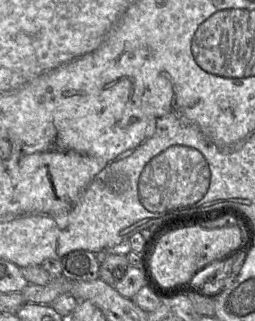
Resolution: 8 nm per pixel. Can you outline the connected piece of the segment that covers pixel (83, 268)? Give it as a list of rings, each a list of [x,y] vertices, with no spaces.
[[[75,250],[61,259],[62,276],[69,280],[94,281],[99,278],[100,264],[96,255],[86,250]]]

